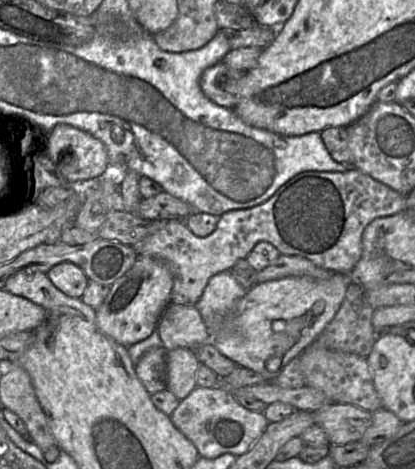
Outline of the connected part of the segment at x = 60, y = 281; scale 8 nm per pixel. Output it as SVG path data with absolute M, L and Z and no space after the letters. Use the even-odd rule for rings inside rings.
M61 262L46 274L59 290L77 299L82 298L89 281L83 270L71 262Z

